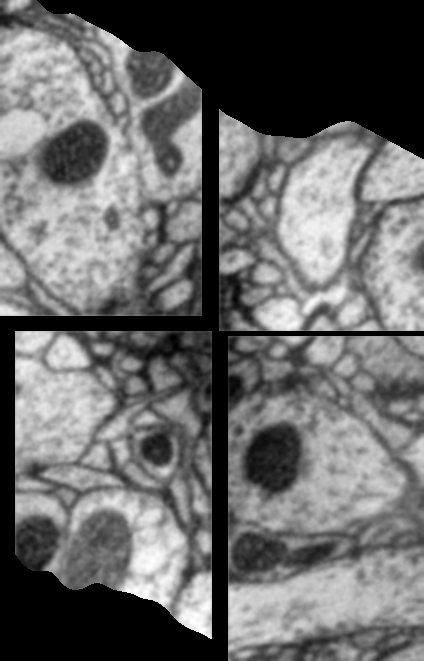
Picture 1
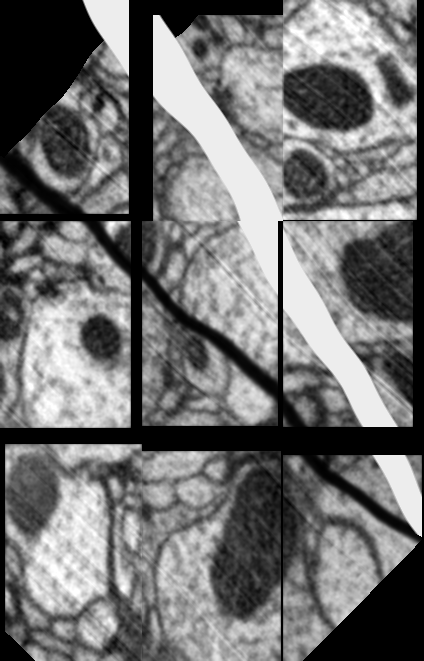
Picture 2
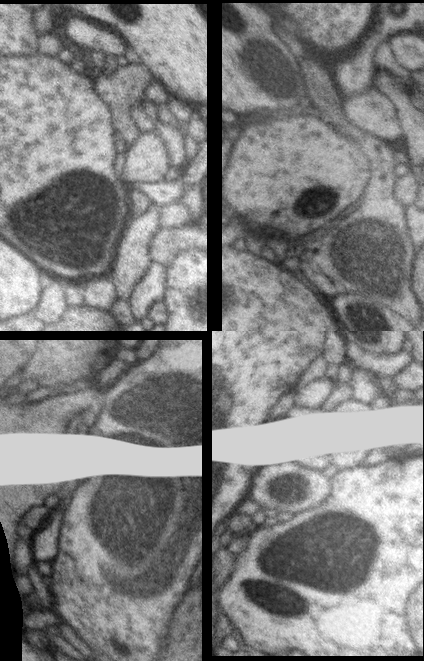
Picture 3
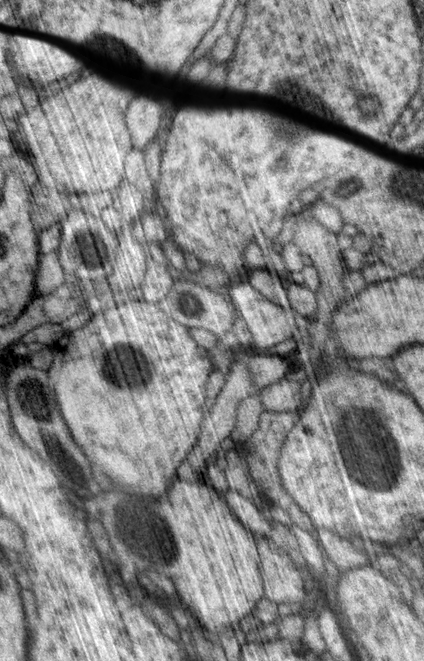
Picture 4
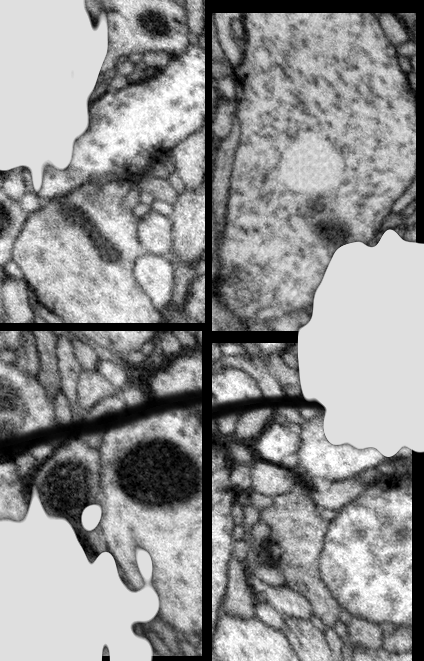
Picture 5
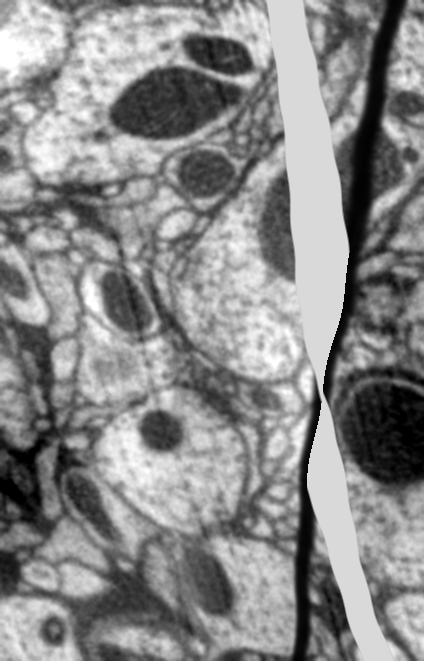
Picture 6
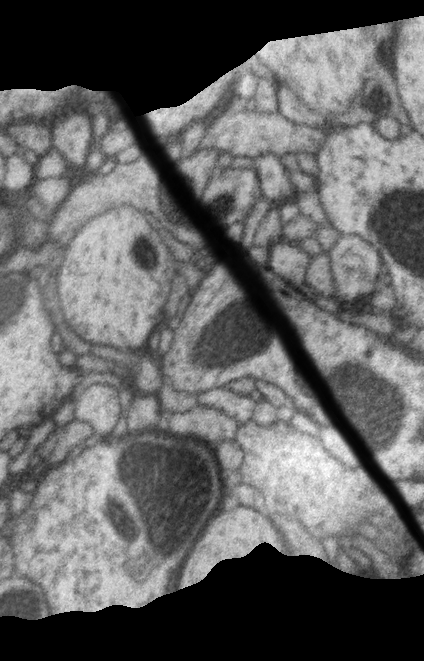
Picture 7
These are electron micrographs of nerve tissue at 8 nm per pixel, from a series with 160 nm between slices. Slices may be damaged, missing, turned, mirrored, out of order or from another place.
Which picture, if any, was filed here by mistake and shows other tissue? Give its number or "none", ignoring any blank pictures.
none

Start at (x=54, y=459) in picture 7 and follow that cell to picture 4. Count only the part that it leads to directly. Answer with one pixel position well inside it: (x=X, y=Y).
(x=261, y=452)

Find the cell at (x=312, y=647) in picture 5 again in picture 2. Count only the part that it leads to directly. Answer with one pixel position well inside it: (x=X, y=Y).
(x=96, y=628)

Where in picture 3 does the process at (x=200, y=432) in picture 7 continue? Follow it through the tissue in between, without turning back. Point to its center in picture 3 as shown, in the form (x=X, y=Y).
(x=131, y=258)

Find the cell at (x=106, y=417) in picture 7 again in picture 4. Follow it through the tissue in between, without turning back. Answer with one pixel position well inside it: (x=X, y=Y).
(x=282, y=396)

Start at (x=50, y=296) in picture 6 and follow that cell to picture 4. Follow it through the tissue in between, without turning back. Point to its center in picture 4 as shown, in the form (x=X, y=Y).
(x=49, y=206)

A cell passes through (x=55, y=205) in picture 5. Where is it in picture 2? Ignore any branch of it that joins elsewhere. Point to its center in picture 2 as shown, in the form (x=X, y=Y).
(x=207, y=197)

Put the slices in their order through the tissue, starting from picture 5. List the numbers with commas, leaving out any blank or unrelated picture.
5, 1, 4, 2, 6, 3, 7

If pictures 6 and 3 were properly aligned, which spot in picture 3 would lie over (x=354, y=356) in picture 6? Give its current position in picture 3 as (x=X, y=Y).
(x=110, y=288)

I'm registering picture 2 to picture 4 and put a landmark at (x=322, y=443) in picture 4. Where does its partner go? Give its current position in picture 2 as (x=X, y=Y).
(x=210, y=558)

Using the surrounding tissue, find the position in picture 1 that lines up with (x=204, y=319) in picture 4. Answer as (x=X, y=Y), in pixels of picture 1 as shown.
(x=255, y=370)

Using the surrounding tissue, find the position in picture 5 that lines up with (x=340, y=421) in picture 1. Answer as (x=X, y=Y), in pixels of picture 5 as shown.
(x=221, y=529)

